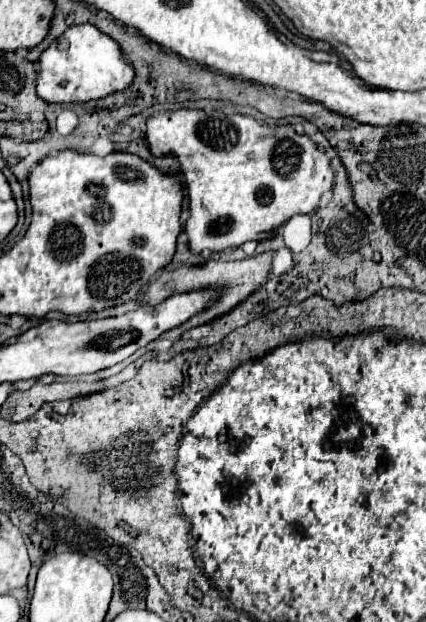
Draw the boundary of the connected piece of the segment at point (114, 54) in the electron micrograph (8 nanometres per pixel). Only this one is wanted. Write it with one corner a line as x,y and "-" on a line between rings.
72,25
38,59
36,93
48,103
78,103
100,99
126,89
134,79
134,69
122,59
114,39
100,33
94,25

